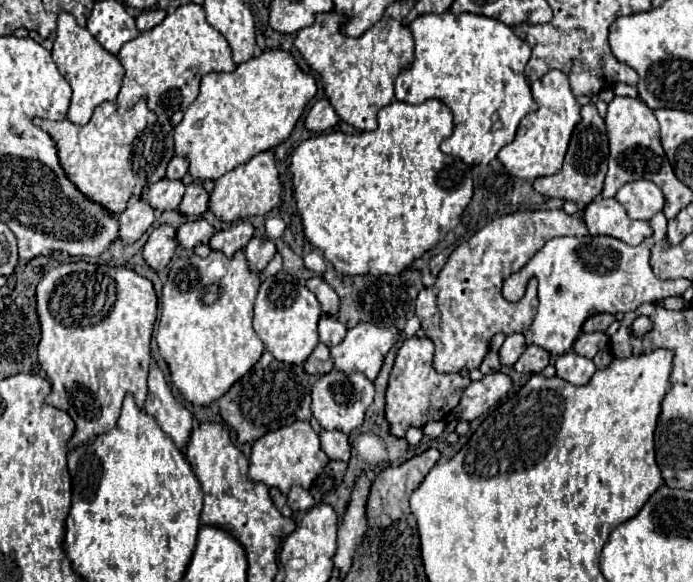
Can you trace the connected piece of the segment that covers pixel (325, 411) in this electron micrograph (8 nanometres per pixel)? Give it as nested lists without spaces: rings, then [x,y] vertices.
[[[332,370],[318,378],[316,384],[312,386],[312,414],[324,430],[342,430],[348,434],[354,428],[362,426],[364,414],[368,406],[374,402],[374,394],[376,394],[374,382],[370,382],[364,374],[360,372],[344,374],[340,370]]]

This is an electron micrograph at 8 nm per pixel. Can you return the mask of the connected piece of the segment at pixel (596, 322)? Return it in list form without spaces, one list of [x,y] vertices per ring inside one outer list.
[[[596,314],[596,316],[590,316],[590,318],[584,322],[582,330],[584,330],[584,332],[598,332],[598,330],[600,330],[600,332],[606,332],[614,320],[616,320],[616,318],[614,318],[612,314]]]

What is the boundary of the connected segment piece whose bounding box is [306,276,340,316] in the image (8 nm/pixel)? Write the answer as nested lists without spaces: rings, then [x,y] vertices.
[[[314,276],[306,282],[308,290],[316,294],[320,306],[322,306],[322,312],[328,314],[328,316],[338,316],[338,308],[340,308],[340,298],[338,294],[330,288],[330,284],[322,278],[322,276]]]

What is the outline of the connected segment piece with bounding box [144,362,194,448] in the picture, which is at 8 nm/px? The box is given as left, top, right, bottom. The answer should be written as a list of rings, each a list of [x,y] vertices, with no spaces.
[[[158,362],[150,364],[148,374],[148,398],[144,410],[156,418],[160,428],[174,440],[178,448],[188,442],[188,432],[194,428],[194,418],[186,406],[182,406],[168,384]]]

